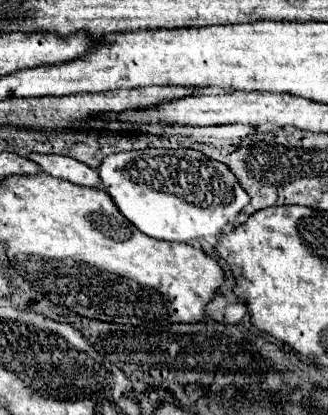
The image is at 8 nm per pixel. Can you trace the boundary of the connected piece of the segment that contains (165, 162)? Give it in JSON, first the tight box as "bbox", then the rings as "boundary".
{"bbox":[100,149,248,241],"boundary":[[[140,149],[128,153],[116,153],[102,161],[100,179],[104,191],[112,197],[120,213],[136,225],[142,233],[162,239],[162,241],[194,241],[202,237],[220,237],[222,229],[232,225],[232,219],[240,215],[240,211],[248,205],[248,193],[240,187],[236,175],[216,161],[208,159],[204,153],[196,149]]]}

